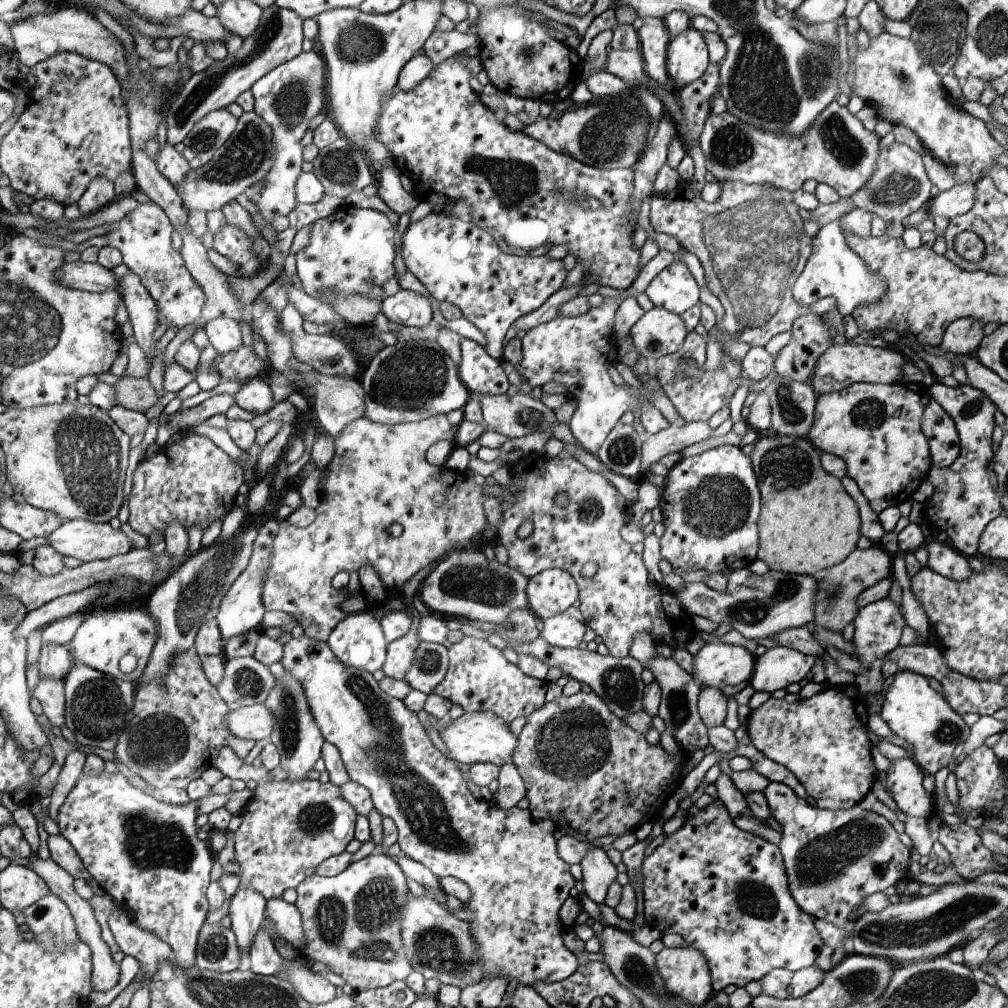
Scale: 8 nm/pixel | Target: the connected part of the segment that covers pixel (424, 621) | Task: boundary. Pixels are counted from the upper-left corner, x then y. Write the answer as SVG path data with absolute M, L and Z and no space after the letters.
M423 581L413 598L410 599L411 607L415 608L420 615L417 637L420 642L442 643L447 639L450 630L446 626L446 619L432 614L420 600L418 592L422 588L422 583Z

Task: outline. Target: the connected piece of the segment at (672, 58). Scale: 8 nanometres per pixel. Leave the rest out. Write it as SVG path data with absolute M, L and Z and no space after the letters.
M688 28L678 36L670 37L666 44L668 76L676 84L675 91L698 80L708 68L707 41L696 28Z

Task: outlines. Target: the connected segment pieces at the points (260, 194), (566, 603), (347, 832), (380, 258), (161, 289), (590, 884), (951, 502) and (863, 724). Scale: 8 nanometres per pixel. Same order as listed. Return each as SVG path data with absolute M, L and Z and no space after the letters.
M309 51L281 64L268 72L251 87L255 100L254 111L272 128L272 156L274 164L270 172L250 188L249 201L258 206L260 218L270 224L276 214L287 216L296 206L296 183L302 175L302 136L314 116L326 106L324 96L324 64L318 54Z
M550 568L529 578L528 607L536 617L547 619L570 608L579 599L579 585L571 573Z
M228 747L219 752L214 767L230 779L254 780L257 784L254 795L240 813L242 823L232 836L235 858L240 868L239 888L254 888L267 901L270 898L281 898L286 890L295 889L308 876L314 875L316 868L324 860L347 850L348 843L355 838L358 813L343 797L342 789L330 781L322 784L318 780L310 779L302 782L288 782L286 779L270 780L269 772L264 765L256 768L252 764L244 764L232 748Z
M344 205L341 212L334 212L323 218L314 220L310 226L310 242L306 248L303 248L296 254L296 266L297 274L300 282L302 282L302 288L314 298L320 298L320 292L332 292L336 298L344 298L344 296L352 296L352 294L360 294L360 296L368 296L368 298L376 298L382 302L385 299L385 296L378 296L382 292L382 284L384 284L388 278L394 276L394 258L396 258L396 230L394 226L388 222L388 217L380 211L376 211L370 208L357 208L350 205Z
M154 201L138 202L132 214L121 217L119 221L110 226L110 232L103 235L106 244L117 248L122 253L123 263L139 276L143 287L160 309L159 324L167 324L167 328L176 327L177 332L192 324L200 324L204 288L187 268L183 253L172 250L172 224L170 217L164 214L164 209Z
M592 848L579 862L582 872L585 894L596 904L604 904L607 891L616 882L616 866L608 859L606 848Z
M937 380L929 388L931 398L954 420L959 436L958 458L948 468L930 467L927 482L934 487L932 497L925 503L925 520L927 525L934 524L947 535L951 545L969 557L978 555L980 536L984 528L1000 516L1004 510L998 496L996 474L988 468L992 462L992 432L994 431L994 402L981 390L972 385L948 387Z
M855 683L829 686L812 698L804 698L794 703L785 699L770 697L765 703L752 711L747 720L748 736L756 750L764 756L785 766L806 788L807 796L816 800L818 808L846 810L859 804L871 792L876 781L876 769L872 759L872 743L868 737L868 702L860 694Z

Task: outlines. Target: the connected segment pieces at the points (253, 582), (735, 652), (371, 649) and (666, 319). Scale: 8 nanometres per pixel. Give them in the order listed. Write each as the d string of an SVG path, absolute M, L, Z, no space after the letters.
M265 522L260 528L259 538L254 546L254 554L251 556L251 564L246 568L242 575L236 579L231 590L224 595L223 606L217 616L217 624L223 634L224 642L232 636L244 634L252 628L259 628L263 623L267 608L264 604L264 587L267 586L268 572L272 568L272 544L278 532L278 524Z
M717 642L706 643L693 658L692 678L721 689L749 681L755 672L757 656L745 646Z
M354 613L331 632L327 644L344 665L373 673L387 662L382 629L374 614Z
M653 307L644 312L629 335L640 355L658 360L660 356L678 351L688 333L687 323L681 315L662 307Z

